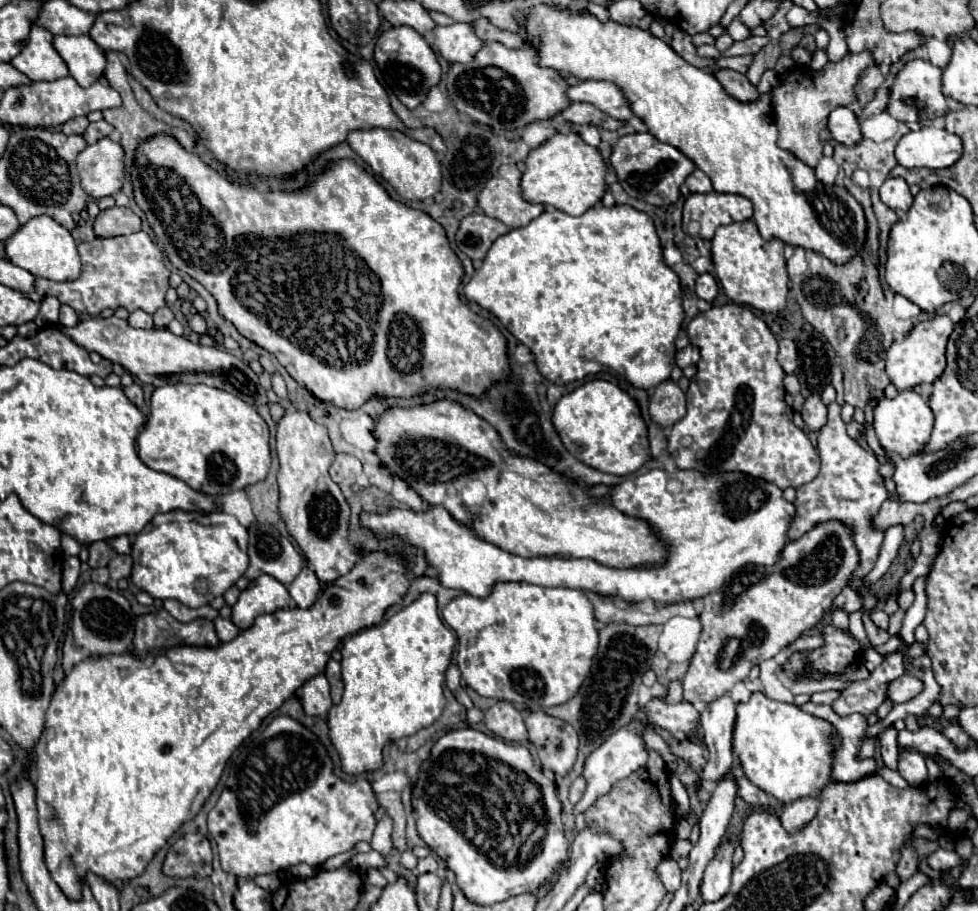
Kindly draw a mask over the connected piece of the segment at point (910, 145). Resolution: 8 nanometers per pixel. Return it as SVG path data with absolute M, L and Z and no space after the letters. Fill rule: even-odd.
M935 125L921 127L919 131L909 131L895 147L897 163L915 169L945 169L951 167L961 157L961 139Z

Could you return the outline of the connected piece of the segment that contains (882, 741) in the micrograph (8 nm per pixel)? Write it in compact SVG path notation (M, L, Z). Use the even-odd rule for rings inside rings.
M891 725L879 735L879 747L883 761L889 769L897 769L897 755L899 755L899 745L897 745L897 729Z

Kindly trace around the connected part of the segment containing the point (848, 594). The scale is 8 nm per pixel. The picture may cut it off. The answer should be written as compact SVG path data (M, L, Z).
M847 585L839 595L837 599L833 601L833 607L841 607L845 609L847 613L853 613L853 611L859 611L861 609L861 603L863 603L863 597L857 589L853 589L851 585Z

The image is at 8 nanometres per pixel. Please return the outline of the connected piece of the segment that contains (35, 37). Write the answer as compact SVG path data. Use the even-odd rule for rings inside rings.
M33 25L21 53L9 63L31 81L53 81L69 75L65 61L53 51L51 39L53 35L49 31Z

